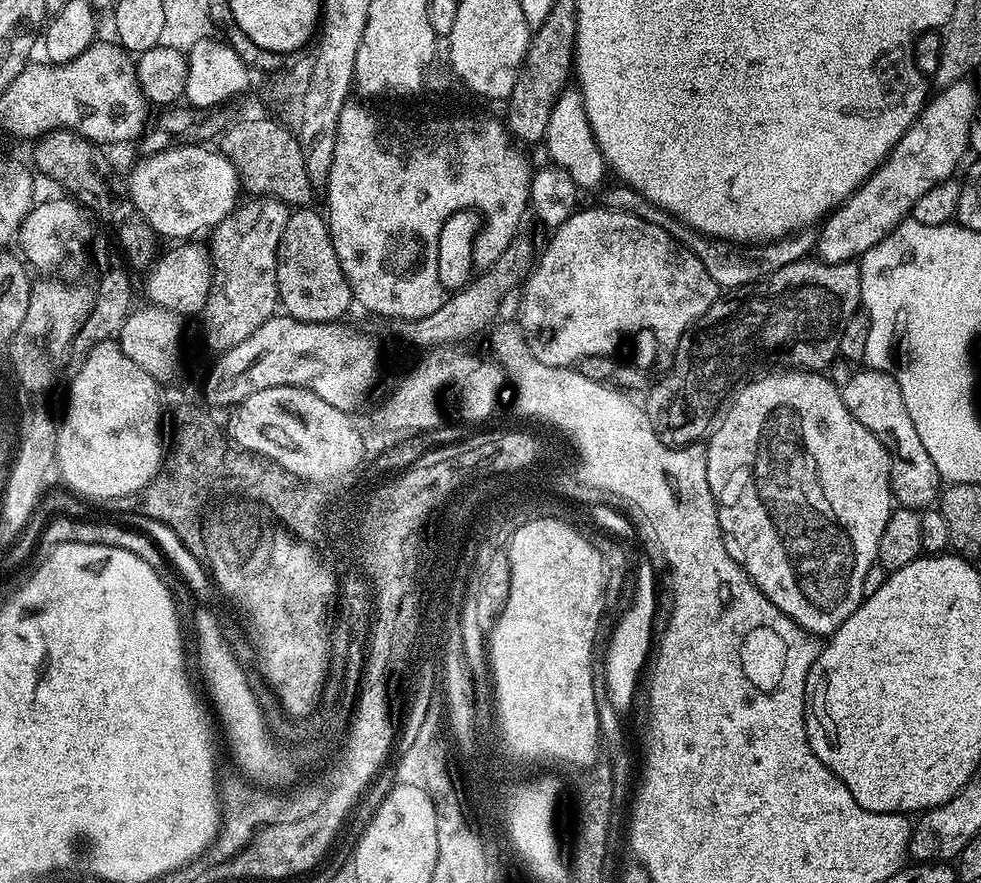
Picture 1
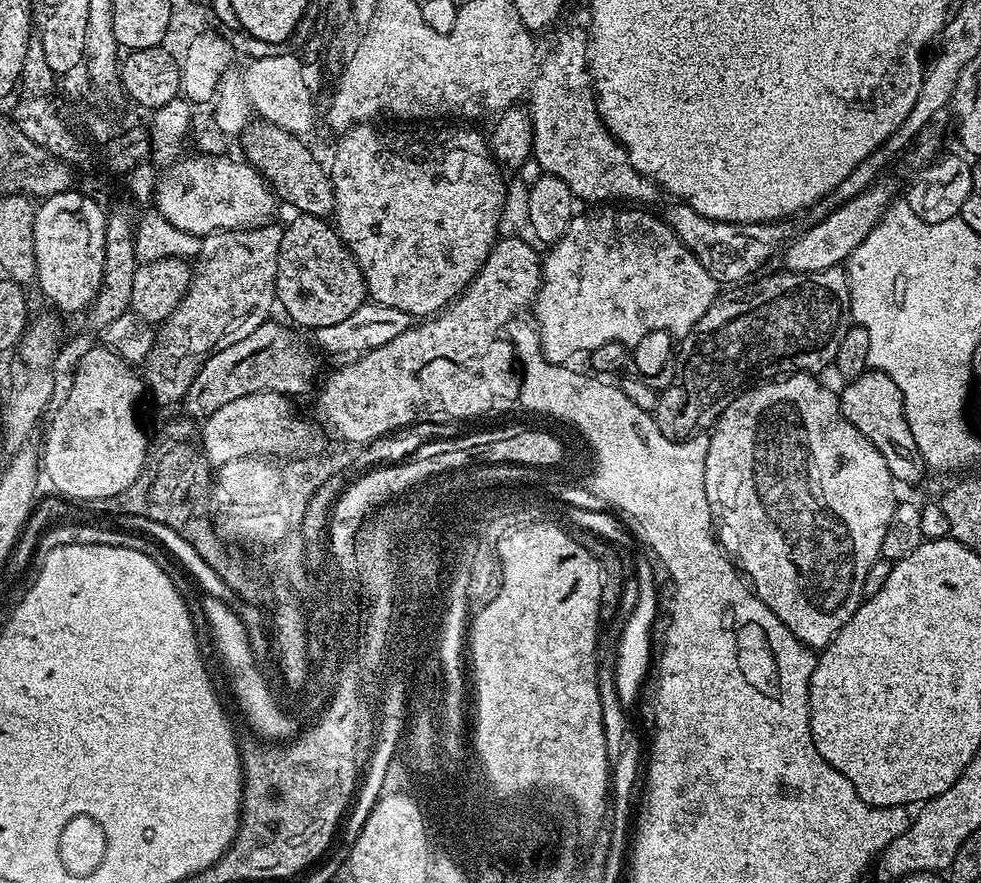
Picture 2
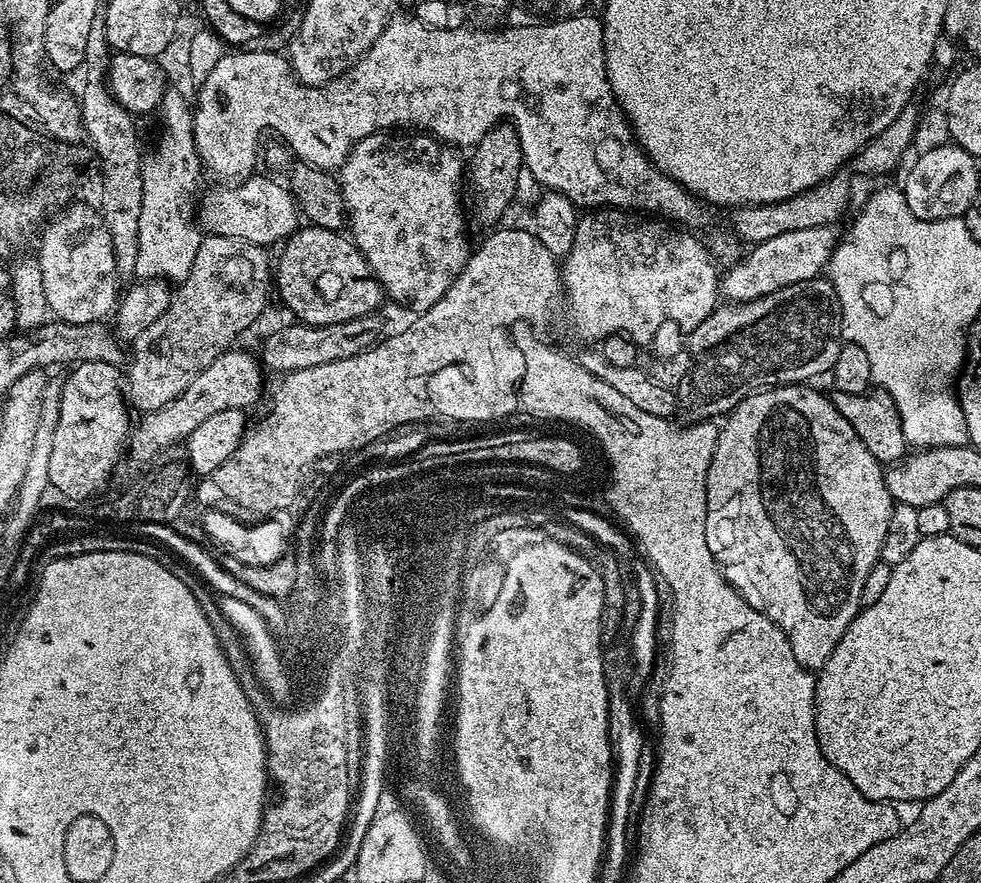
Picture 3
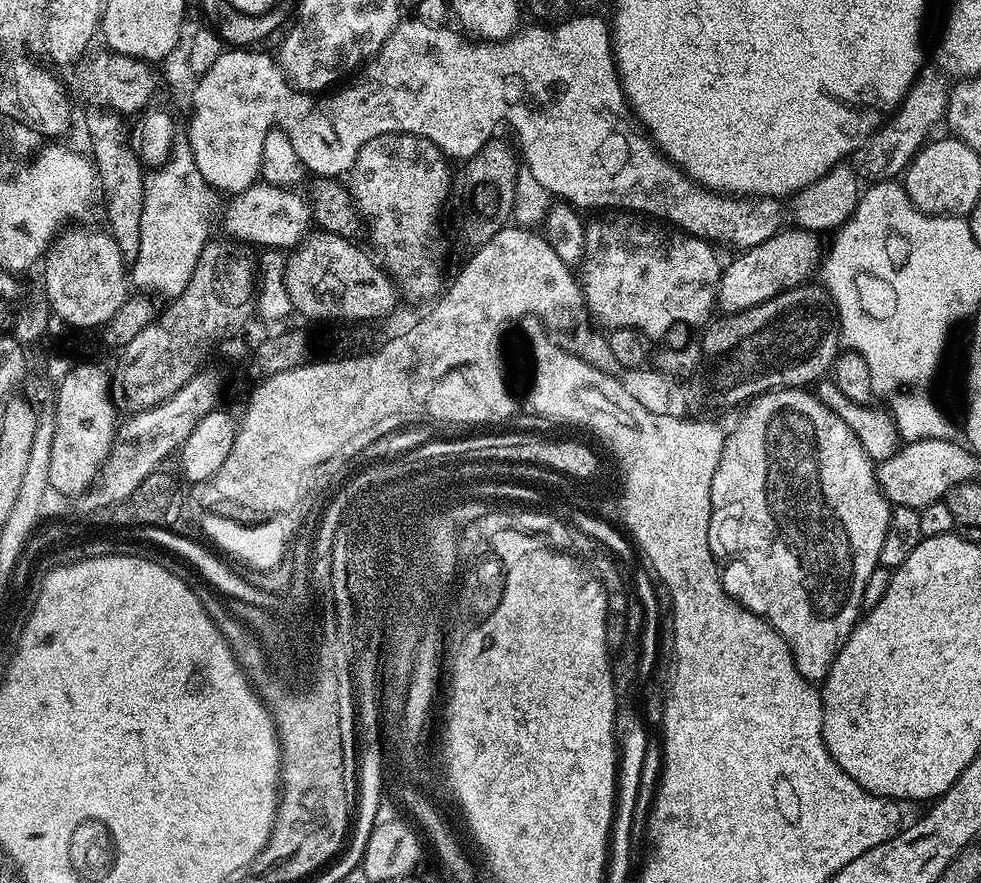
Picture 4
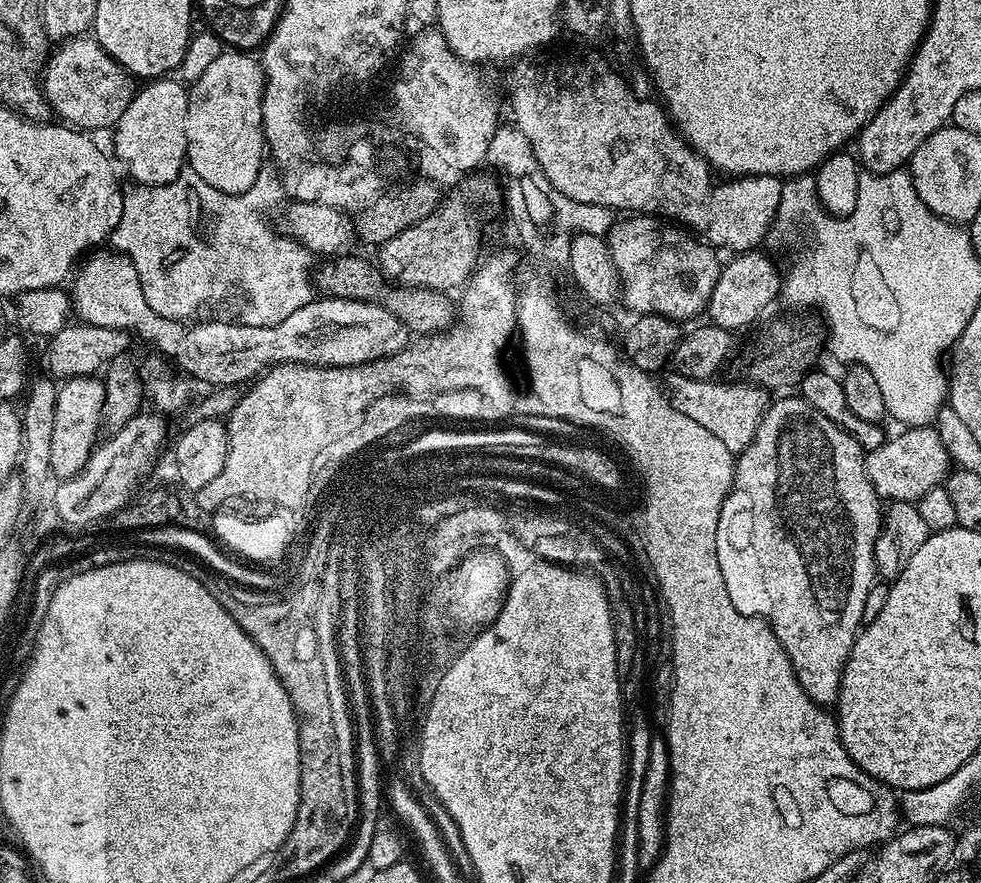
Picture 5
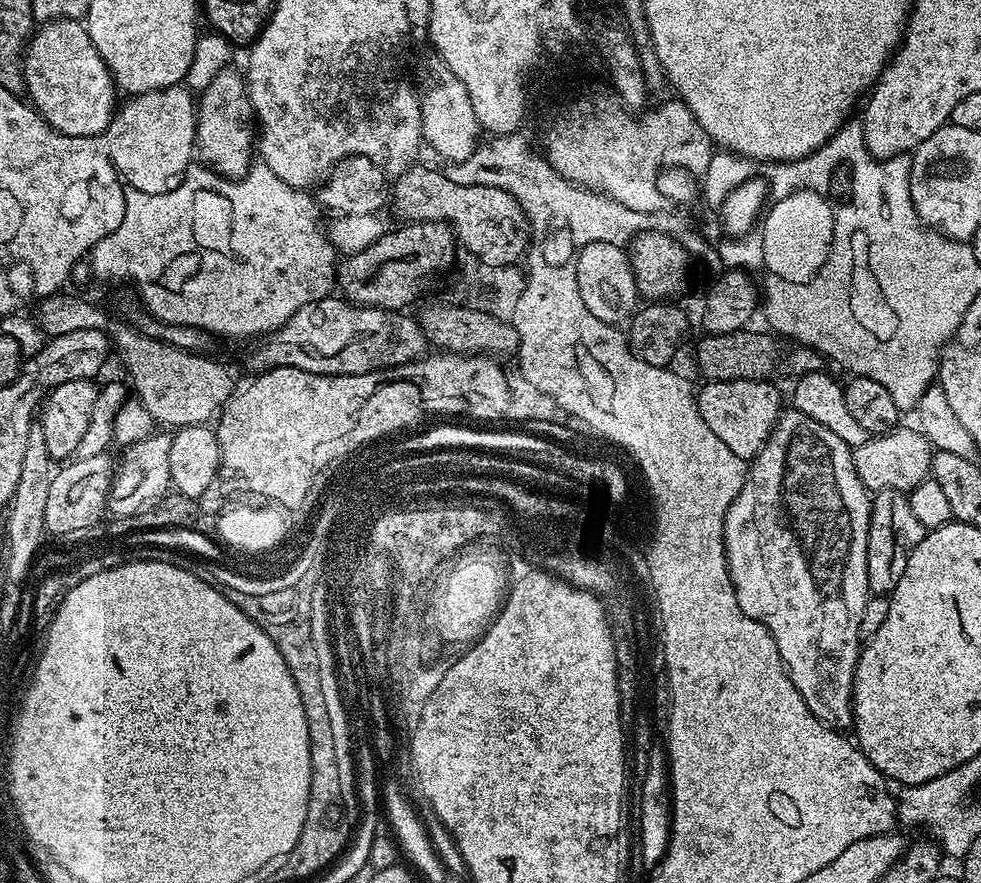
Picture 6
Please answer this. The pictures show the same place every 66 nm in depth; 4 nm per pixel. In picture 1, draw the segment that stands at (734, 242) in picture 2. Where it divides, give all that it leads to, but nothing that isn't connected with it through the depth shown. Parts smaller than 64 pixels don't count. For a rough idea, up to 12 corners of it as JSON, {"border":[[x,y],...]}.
{"border":[[625,184],[603,205],[662,226],[722,290],[813,251],[805,233],[735,244],[708,236]]}

